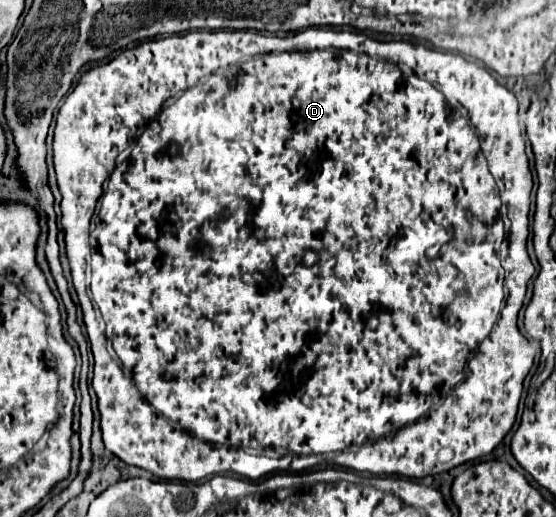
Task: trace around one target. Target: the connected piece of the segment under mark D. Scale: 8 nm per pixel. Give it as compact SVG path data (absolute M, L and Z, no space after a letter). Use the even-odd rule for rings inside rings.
M313 26L313 27L309 27L309 28L307 28L307 29L305 29L305 30L303 30L303 31L301 31L301 32L297 32L297 33L295 33L295 34L292 34L292 35L286 35L286 36L283 36L283 37L281 37L281 36L277 36L277 35L275 35L275 34L269 34L269 35L268 35L268 34L267 34L267 33L261 33L261 32L259 32L259 31L253 31L253 30L247 30L247 29L244 29L244 30L232 30L232 29L218 29L218 30L210 30L210 29L198 29L198 30L193 30L193 31L189 31L189 33L185 33L185 35L171 35L171 37L163 37L163 39L155 39L155 41L143 41L143 43L141 43L141 45L137 45L137 47L133 47L133 49L125 49L125 51L123 51L123 53L119 53L119 55L117 55L117 57L115 57L115 59L113 59L113 61L111 61L111 63L99 63L99 65L93 65L93 67L91 67L91 69L87 69L87 71L85 71L85 73L83 73L83 75L81 75L81 79L79 79L79 83L77 83L77 87L75 87L75 89L73 89L73 91L71 91L71 93L69 93L69 97L67 97L67 99L65 99L65 103L63 103L63 105L61 105L61 109L59 109L59 115L57 115L57 125L55 125L55 139L53 139L53 163L55 163L55 173L57 173L57 183L58 183L58 186L59 186L59 189L60 189L60 192L61 192L61 195L62 195L62 199L61 199L61 204L60 204L60 206L61 206L61 211L63 211L63 219L61 219L61 223L63 223L63 229L65 229L65 245L67 245L67 257L69 257L69 265L71 265L71 277L73 277L73 285L75 285L75 290L76 290L76 292L77 292L77 297L79 297L79 305L81 305L81 309L83 309L83 321L85 321L85 325L87 325L87 331L89 331L89 343L91 343L91 351L93 351L93 357L95 357L95 373L93 373L93 381L91 381L91 385L93 385L93 389L95 389L95 393L97 393L97 399L99 399L99 401L97 401L97 403L99 403L99 411L101 411L101 431L103 431L103 443L105 443L105 447L107 447L107 449L109 449L109 451L111 451L111 453L113 453L113 455L117 455L117 457L119 457L119 459L121 459L121 461L125 461L125 463L127 463L127 465L135 465L135 467L141 467L141 469L145 469L145 471L149 471L149 473L153 473L153 475L155 475L155 477L159 477L159 479L169 479L169 481L201 481L201 479L205 479L205 477L211 477L211 475L223 475L223 473L235 473L235 475L243 475L243 477L247 477L247 479L253 479L253 481L257 481L257 479L261 479L261 477L267 477L267 475L271 475L271 473L297 473L297 471L299 471L299 473L301 473L301 471L307 471L307 469L313 469L313 467L317 467L317 465L339 465L339 467L345 467L345 469L353 469L353 471L357 471L357 473L371 473L371 475L403 475L403 477L413 477L413 479L419 479L419 477L427 477L427 475L435 475L435 473L443 473L443 471L449 471L449 470L450 470L450 469L452 469L452 468L454 468L454 467L455 467L455 465L461 465L461 463L465 463L465 461L471 461L471 459L477 459L477 457L481 457L481 455L485 455L485 453L489 453L489 451L493 451L493 449L495 449L495 447L497 447L497 445L499 445L499 443L501 443L501 439L503 439L503 438L504 438L504 437L505 437L505 435L507 435L507 431L509 431L509 429L511 429L511 427L513 427L513 423L515 423L515 417L517 417L517 407L519 407L519 397L521 397L521 391L523 391L523 381L525 381L525 377L527 377L527 373L529 373L529 369L531 369L531 367L532 367L532 366L533 366L533 357L535 357L535 356L536 356L536 352L537 352L537 342L534 342L534 343L533 343L533 341L529 341L529 339L527 339L527 337L525 337L525 335L523 335L523 333L521 333L521 331L519 331L519 327L517 327L517 313L519 313L519 311L520 311L520 310L521 310L521 308L522 308L522 307L523 307L523 305L524 305L524 300L525 300L525 295L526 295L526 291L527 291L527 283L529 283L529 279L531 279L531 275L533 275L533 273L535 273L535 267L533 267L533 265L531 265L531 261L529 261L529 255L527 255L527 235L529 235L529 231L527 231L527 213L529 213L529 195L531 195L531 189L533 189L533 179L531 179L531 171L529 171L529 159L527 159L527 155L525 155L525 143L523 143L523 137L521 137L521 129L519 129L519 119L517 119L517 99L515 99L515 95L513 95L513 93L511 93L511 91L507 91L507 89L505 89L505 87L503 87L503 85L499 85L499 83L497 83L497 81L495 81L495 78L493 78L493 76L492 76L492 75L491 75L491 73L489 73L489 71L487 71L487 69L485 69L485 67L481 67L481 65L477 65L477 63L471 63L471 61L465 61L465 59L463 59L463 57L461 57L461 55L455 55L455 53L447 53L447 51L435 51L435 49L425 49L425 47L419 47L419 45L415 45L415 44L413 44L413 43L412 43L412 42L410 42L410 41L409 41L409 42L407 42L407 41L385 41L385 42L384 42L384 41L379 41L379 40L376 40L376 39L373 39L373 38L370 38L370 37L369 37L369 36L368 36L368 35L367 35L367 36L366 36L366 34L363 34L363 33L359 33L359 34L357 34L357 33L355 33L355 32L349 32L349 31L345 31L345 30L336 30L336 29L333 29L333 28L319 28L319 27L316 27L316 26ZM131 145L133 145L133 149L131 149L131 155L129 155L129 157L127 157L127 159L125 159L125 161L123 161L123 163L119 163L119 165L117 165L117 155L119 155L119 153L121 153L121 151L125 151L125 149L127 149L127 147L131 147ZM107 177L109 177L109 187L107 187L107 191L105 191L105 195L103 195L103 203L101 203L101 215L97 215L97 221L95 221L95 231L91 231L91 235L89 235L89 233L90 233L90 224L91 224L91 217L93 217L93 215L94 215L94 212L95 212L95 205L97 205L97 199L99 199L99 197L101 197L101 187L103 187L103 181L105 181L105 179L107 179ZM90 283L91 283L91 291L93 291L93 299L95 299L95 303L97 303L97 305L99 305L99 311L101 311L101 315L103 315L103 317L99 317L99 315L97 315L97 307L94 307L94 305L93 305L93 299L92 299L92 297L91 297L91 294L90 294L90 292L89 292L89 291L90 291ZM107 339L109 339L109 341L111 341L111 345L113 345L113 351L115 351L115 353L117 353L117 355L113 355L113 353L111 353L111 351L109 351L109 349L107 349ZM267 449L269 449L269 451L275 451L275 453L277 453L277 455L279 455L279 457L281 457L281 455L285 455L285 457L283 457L283 459L267 459Z

